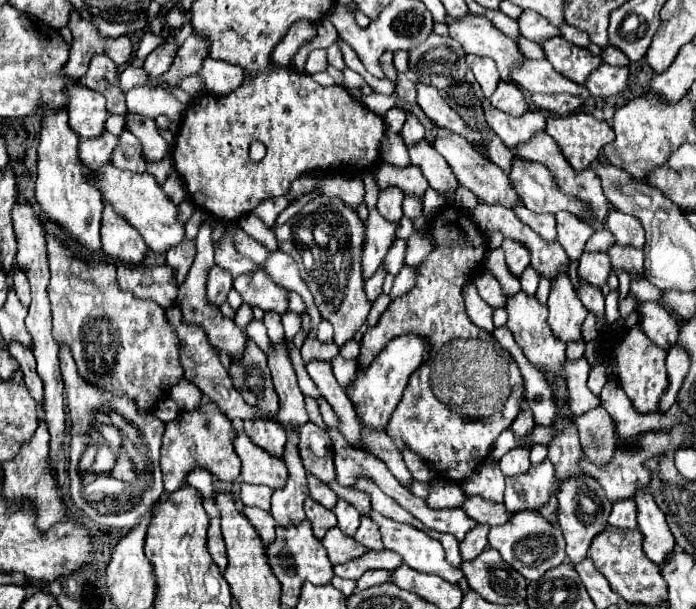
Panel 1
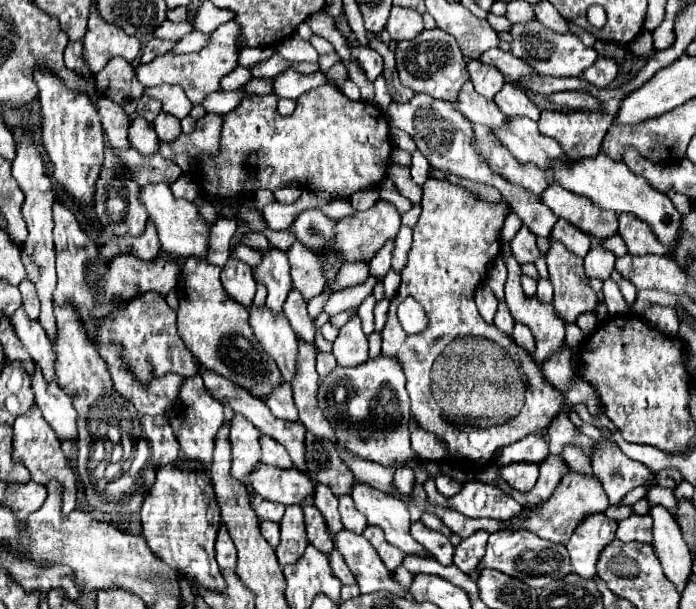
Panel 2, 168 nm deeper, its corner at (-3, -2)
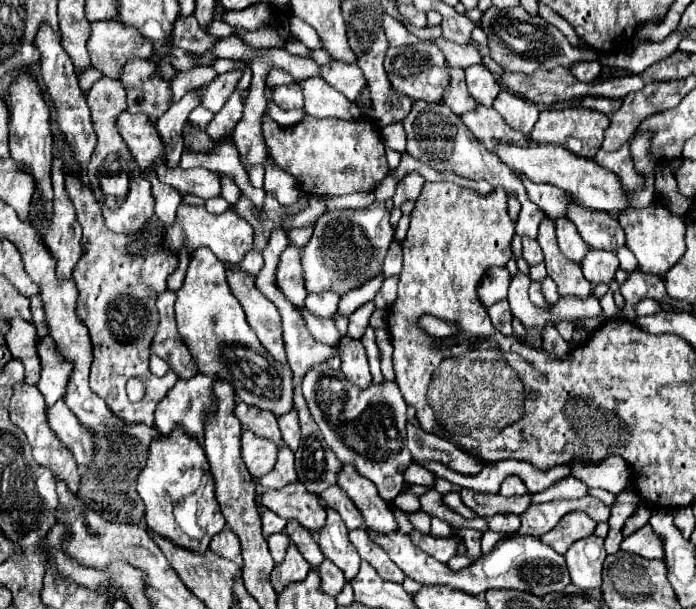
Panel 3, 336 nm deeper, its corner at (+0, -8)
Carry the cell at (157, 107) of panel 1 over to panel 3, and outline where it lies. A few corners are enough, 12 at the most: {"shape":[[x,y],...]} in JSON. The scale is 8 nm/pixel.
{"shape":[[203,105],[189,115],[193,125],[205,129],[213,113]]}

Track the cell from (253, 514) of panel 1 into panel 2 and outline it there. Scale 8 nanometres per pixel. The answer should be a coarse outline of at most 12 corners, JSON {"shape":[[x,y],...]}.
{"shape":[[260,521],[260,531],[272,547],[280,543],[278,523]]}

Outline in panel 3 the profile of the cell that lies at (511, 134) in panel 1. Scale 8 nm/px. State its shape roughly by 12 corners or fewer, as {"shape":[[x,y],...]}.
{"shape":[[449,67],[443,103],[455,115],[475,109],[465,85],[465,73]]}

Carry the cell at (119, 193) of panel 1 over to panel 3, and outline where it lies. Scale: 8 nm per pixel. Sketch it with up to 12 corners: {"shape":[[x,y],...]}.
{"shape":[[181,205],[163,245],[209,247],[235,265],[253,249],[251,223],[233,207],[213,215]]}

